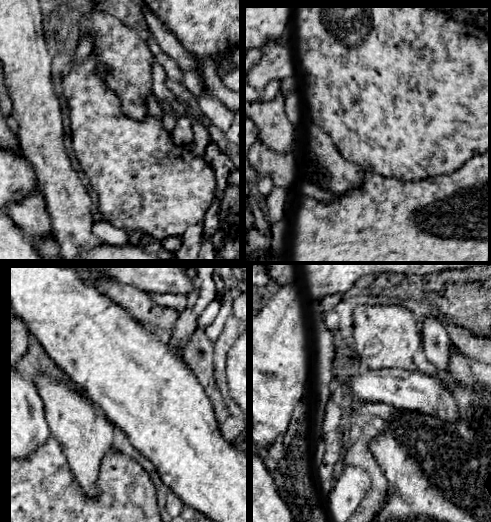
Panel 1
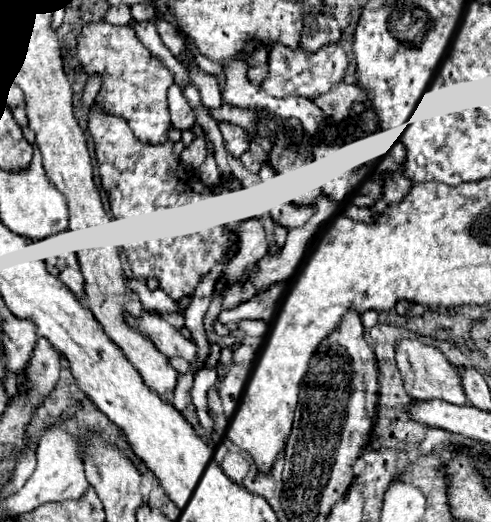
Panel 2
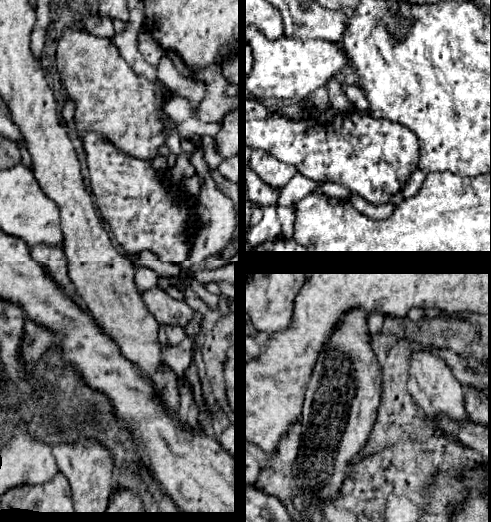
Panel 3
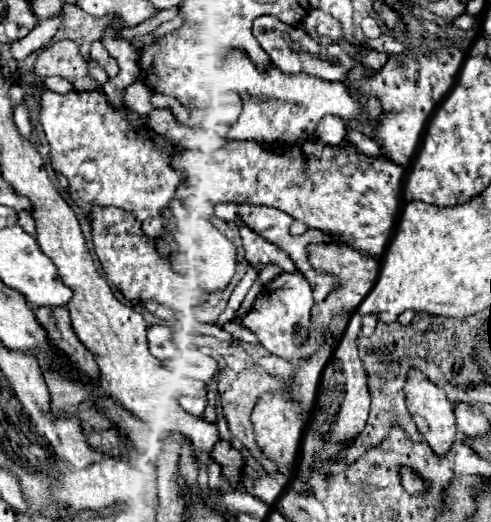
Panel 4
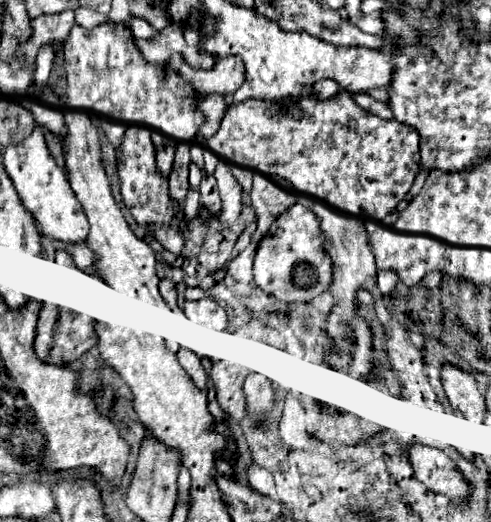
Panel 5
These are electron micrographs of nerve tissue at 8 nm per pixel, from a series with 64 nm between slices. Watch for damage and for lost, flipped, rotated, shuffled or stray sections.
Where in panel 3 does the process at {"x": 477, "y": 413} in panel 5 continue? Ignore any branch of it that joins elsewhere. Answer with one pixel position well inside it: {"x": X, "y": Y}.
{"x": 431, "y": 384}

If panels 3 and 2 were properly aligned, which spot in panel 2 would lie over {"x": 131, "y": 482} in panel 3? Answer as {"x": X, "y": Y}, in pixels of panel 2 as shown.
{"x": 159, "y": 514}

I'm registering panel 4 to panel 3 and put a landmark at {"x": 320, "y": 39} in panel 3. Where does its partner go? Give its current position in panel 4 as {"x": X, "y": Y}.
{"x": 314, "y": 80}

